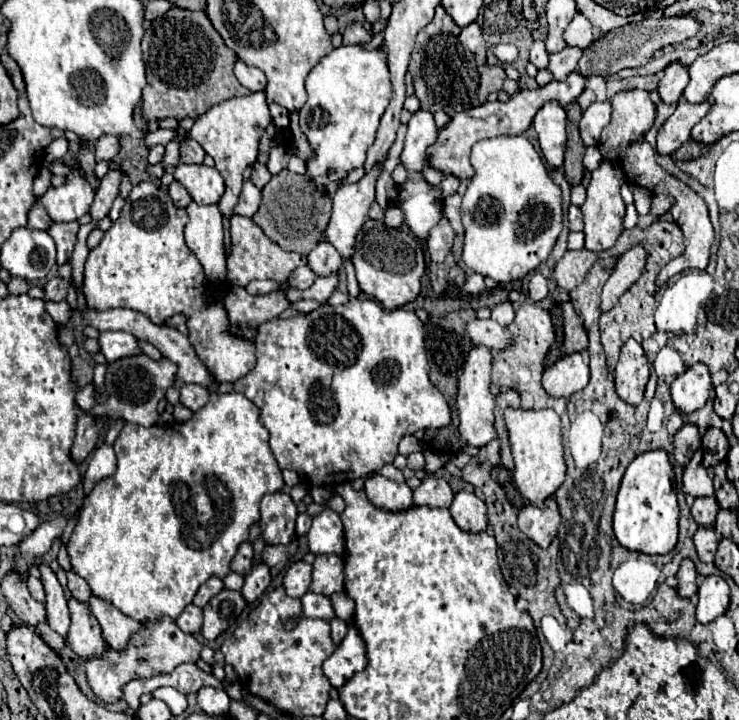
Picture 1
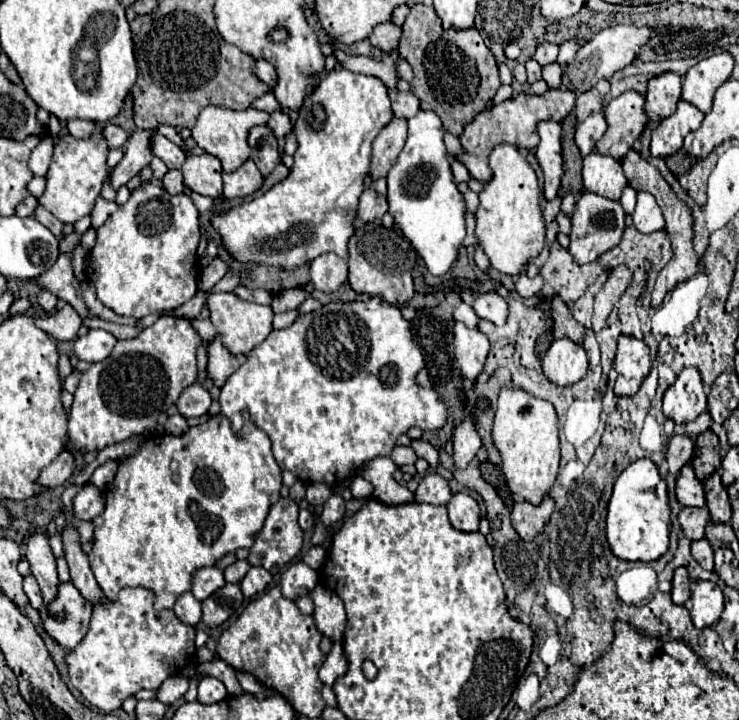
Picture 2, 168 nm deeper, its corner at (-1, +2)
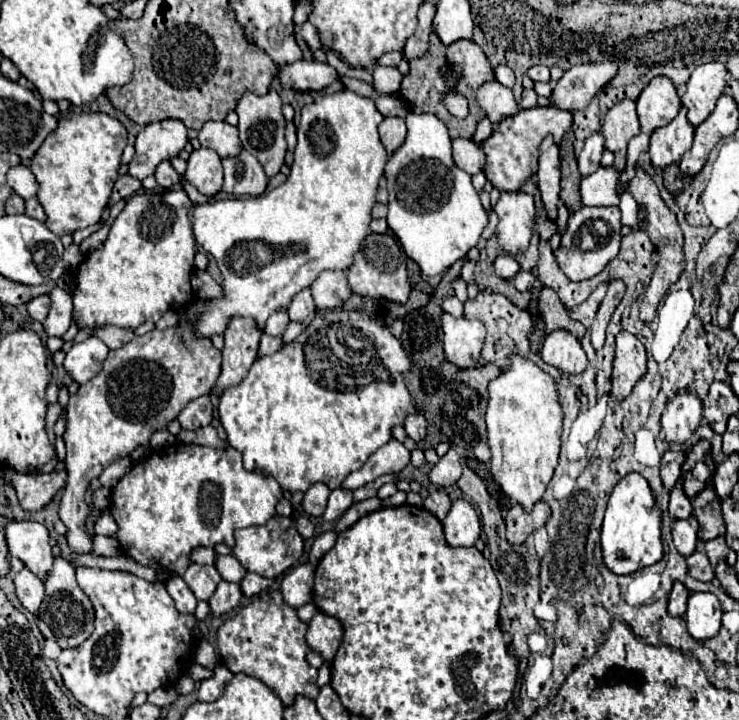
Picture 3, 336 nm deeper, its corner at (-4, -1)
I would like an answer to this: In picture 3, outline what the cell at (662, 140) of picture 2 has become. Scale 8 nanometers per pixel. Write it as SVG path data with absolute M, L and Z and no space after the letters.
M682 107L672 123L652 133L648 151L652 167L664 169L672 163L678 163L680 157L692 147L692 139L694 139L694 127L686 119L686 107Z

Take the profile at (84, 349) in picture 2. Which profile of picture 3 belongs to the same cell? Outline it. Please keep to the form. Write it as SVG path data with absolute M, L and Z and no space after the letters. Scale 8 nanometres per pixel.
M88 337L82 343L76 343L64 359L64 369L66 373L80 385L88 383L92 377L96 377L102 369L102 363L108 355L106 343L98 337Z

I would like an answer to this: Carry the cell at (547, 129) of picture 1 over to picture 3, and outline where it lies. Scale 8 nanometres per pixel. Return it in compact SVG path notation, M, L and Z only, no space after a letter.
M546 137L540 147L538 157L538 189L542 195L544 209L548 213L548 219L556 219L556 205L558 205L558 193L560 193L560 155L558 145L554 145L552 137Z

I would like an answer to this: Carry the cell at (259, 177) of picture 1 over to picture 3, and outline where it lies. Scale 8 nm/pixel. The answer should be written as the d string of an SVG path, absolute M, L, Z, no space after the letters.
M270 89L266 95L244 93L238 99L234 111L238 113L238 125L236 127L240 133L242 147L260 161L260 165L268 177L278 175L280 167L284 163L284 155L286 155L286 139L284 139L286 121L282 115L282 101L280 101L278 91Z

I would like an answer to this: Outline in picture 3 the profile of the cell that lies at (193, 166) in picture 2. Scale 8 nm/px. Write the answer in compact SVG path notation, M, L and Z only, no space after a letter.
M196 149L190 153L184 175L202 195L214 197L222 189L222 163L214 149Z

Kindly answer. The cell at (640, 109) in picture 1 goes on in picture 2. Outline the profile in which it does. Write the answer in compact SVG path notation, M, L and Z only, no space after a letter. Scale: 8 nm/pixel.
M635 90L623 92L607 104L605 118L609 128L597 142L597 152L621 160L645 130L645 98Z

